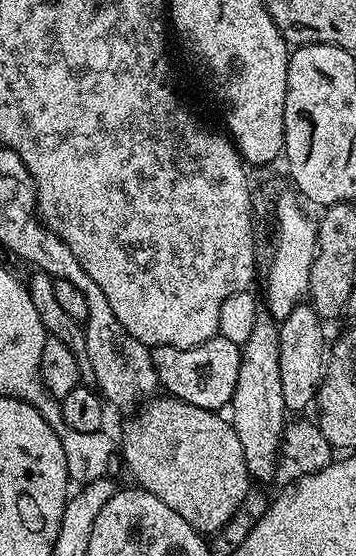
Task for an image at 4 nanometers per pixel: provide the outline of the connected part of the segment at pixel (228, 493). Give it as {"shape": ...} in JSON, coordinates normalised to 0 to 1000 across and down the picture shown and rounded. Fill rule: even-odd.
{"shape":[[[472,709],[410,718],[393,734],[396,743],[351,770],[351,793],[334,799],[360,854],[374,854],[393,876],[447,896],[562,960],[638,948],[674,917],[705,872],[683,802],[671,802],[671,781],[660,781],[652,761],[635,750],[629,755],[629,746],[537,730]]]}

